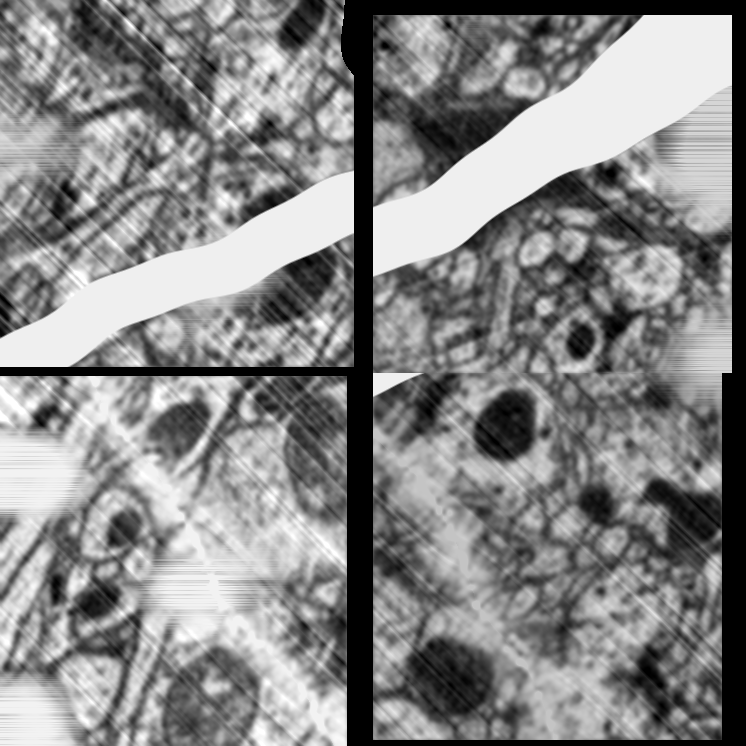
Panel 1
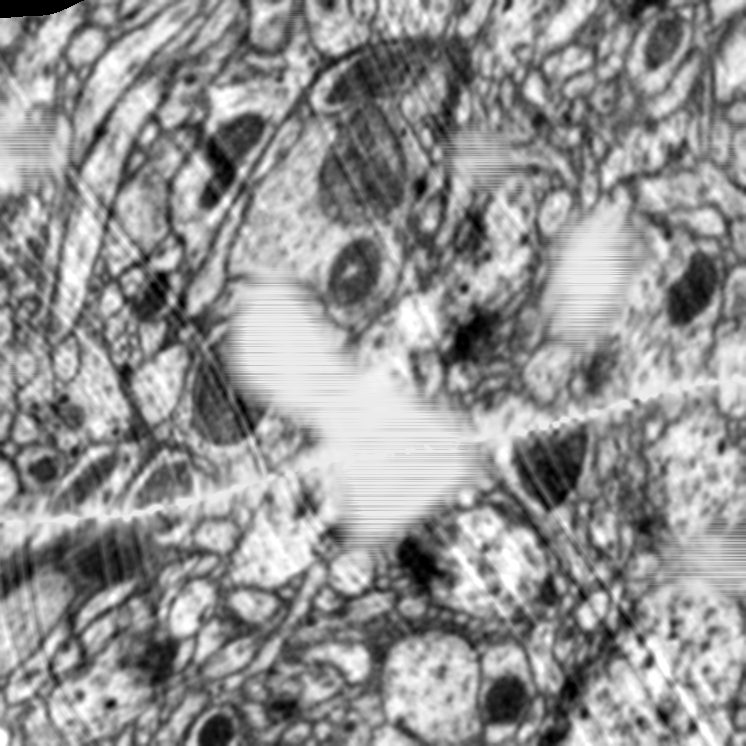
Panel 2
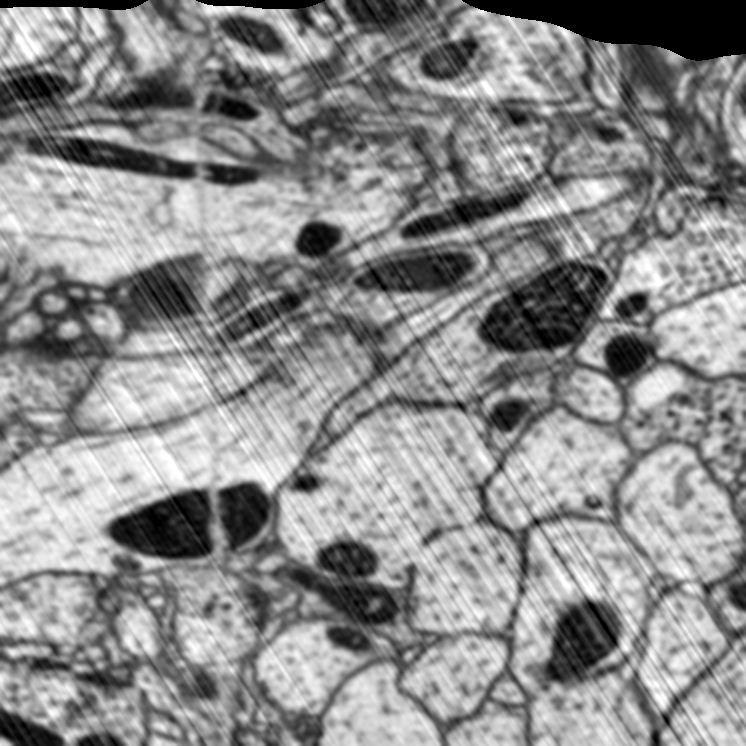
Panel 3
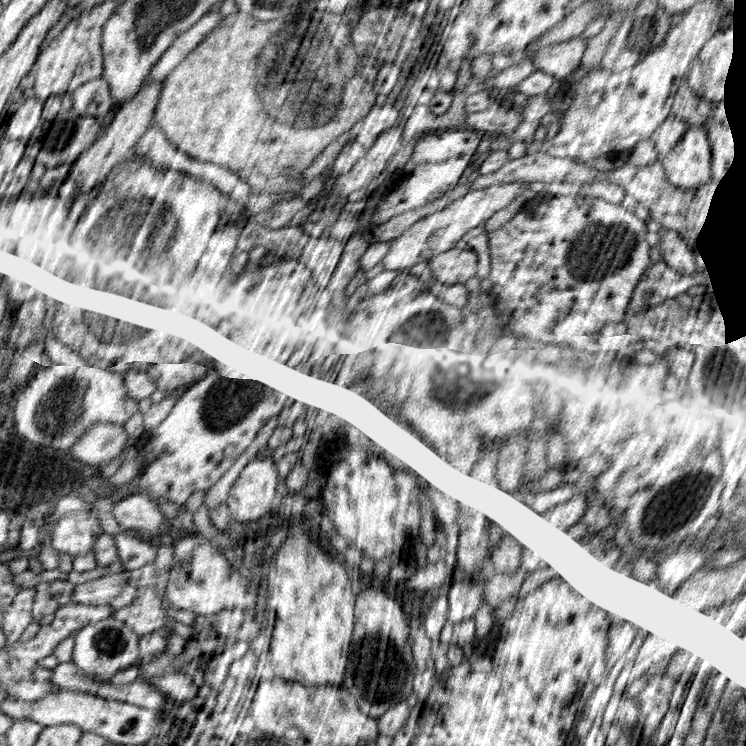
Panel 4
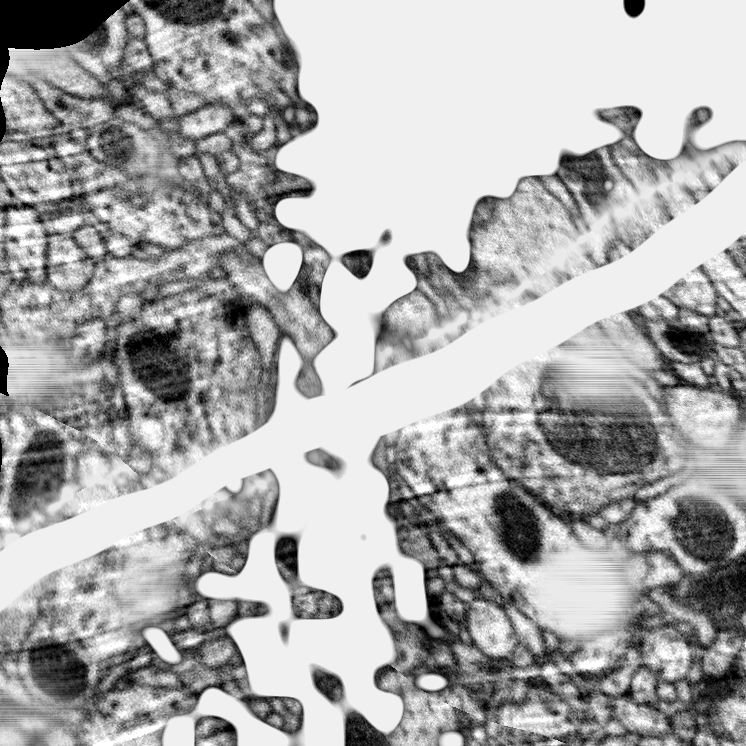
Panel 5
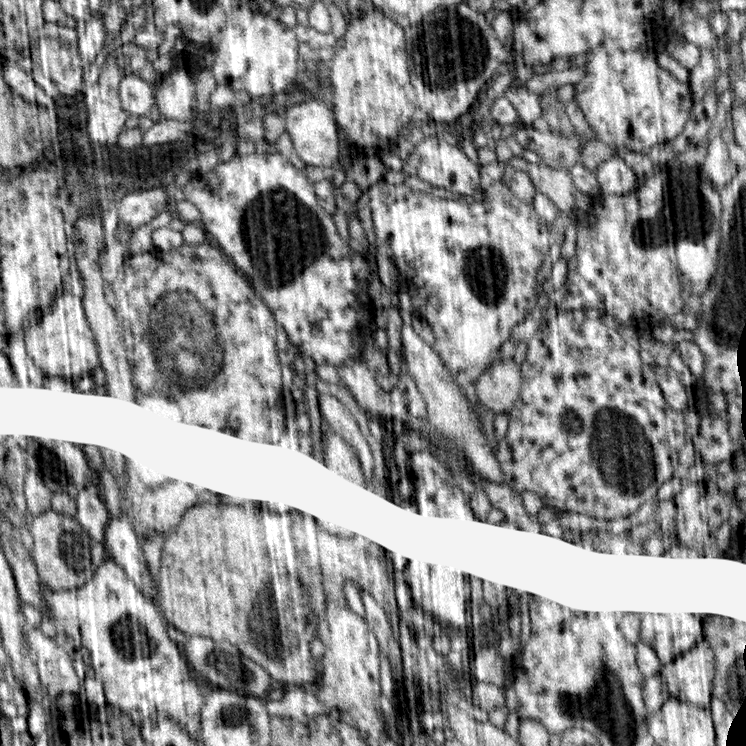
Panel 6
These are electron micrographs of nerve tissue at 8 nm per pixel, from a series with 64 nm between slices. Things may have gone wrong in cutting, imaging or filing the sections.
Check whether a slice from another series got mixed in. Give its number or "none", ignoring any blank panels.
3

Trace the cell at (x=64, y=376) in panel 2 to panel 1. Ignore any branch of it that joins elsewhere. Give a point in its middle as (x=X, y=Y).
(x=30, y=637)

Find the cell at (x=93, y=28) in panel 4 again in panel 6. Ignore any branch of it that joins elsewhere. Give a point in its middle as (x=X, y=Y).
(x=47, y=530)

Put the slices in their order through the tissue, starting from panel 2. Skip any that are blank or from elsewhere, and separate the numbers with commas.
2, 5, 4, 1, 6

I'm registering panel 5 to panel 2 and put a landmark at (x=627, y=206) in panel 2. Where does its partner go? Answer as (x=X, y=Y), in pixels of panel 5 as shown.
(x=211, y=265)

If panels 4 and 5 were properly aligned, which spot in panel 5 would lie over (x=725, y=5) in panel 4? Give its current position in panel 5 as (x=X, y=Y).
(x=31, y=119)

